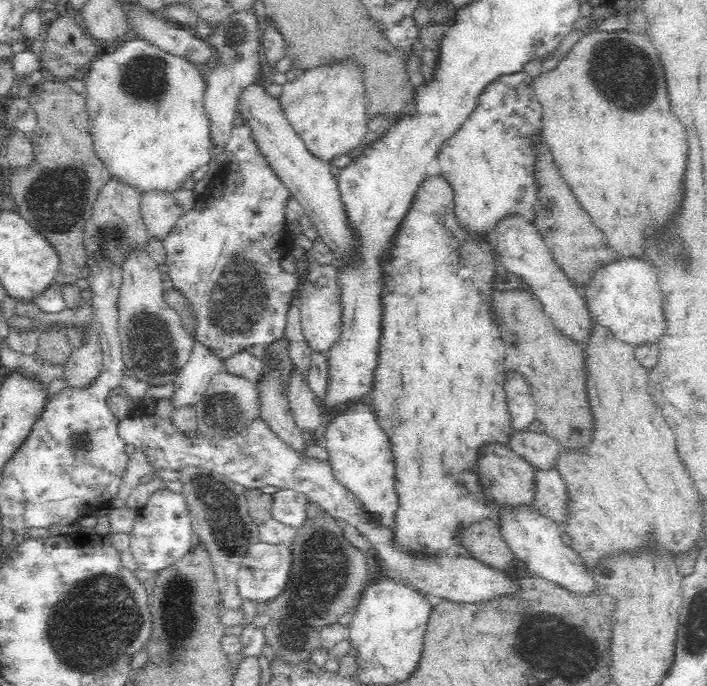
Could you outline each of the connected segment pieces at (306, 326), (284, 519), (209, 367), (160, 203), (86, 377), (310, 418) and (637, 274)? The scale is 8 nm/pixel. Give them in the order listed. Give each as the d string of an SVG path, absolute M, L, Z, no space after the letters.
M307 256L309 270L300 289L298 309L301 314L301 325L304 336L313 351L327 352L338 340L341 331L341 304L337 291L337 268L330 264L321 264L312 256Z
M284 487L271 494L271 499L272 518L296 529L302 526L306 520L306 504L309 502L306 493Z
M196 344L187 366L176 375L170 404L174 410L193 408L205 396L211 378L223 370L203 346Z
M184 190L174 195L151 193L142 196L142 200L142 216L147 233L158 242L166 240L177 220L201 201L194 190Z
M95 332L90 334L90 344L74 350L68 362L62 367L62 389L88 390L102 374L103 352L97 343Z
M292 374L290 386L287 390L287 400L292 420L296 428L301 433L311 434L315 437L315 432L320 426L320 402L311 391L306 380L299 380Z
M608 260L599 262L589 274L583 283L578 284L578 289L593 324L601 326L616 342L634 351L642 346L657 346L667 326L656 268L640 260Z

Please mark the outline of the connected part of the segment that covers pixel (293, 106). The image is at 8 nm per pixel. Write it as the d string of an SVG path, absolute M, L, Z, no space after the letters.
M343 64L324 66L304 71L296 80L282 85L282 93L277 98L282 115L318 163L330 166L334 160L356 148L366 134L368 121L363 88L354 72L355 67Z

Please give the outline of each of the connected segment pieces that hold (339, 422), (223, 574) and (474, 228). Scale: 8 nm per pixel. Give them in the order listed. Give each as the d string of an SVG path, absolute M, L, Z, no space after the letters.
M360 403L346 409L328 424L321 440L328 450L333 479L360 504L367 522L371 526L391 528L397 509L393 454L372 408Z
M201 466L193 469L180 467L174 471L179 474L177 480L182 486L181 495L191 516L193 534L198 536L199 542L208 545L217 578L220 605L223 611L241 612L244 600L240 599L236 584L239 564L247 548L259 541L259 527L251 521L247 511L245 489L216 471Z
M518 72L500 76L488 84L470 117L440 146L436 158L441 166L441 178L452 189L456 224L474 245L486 245L493 253L498 251L493 235L504 218L522 218L534 226L537 196L543 189L538 168L542 150L546 148L542 130L543 111L535 97L534 81Z

